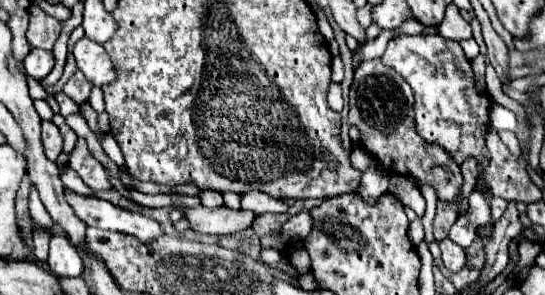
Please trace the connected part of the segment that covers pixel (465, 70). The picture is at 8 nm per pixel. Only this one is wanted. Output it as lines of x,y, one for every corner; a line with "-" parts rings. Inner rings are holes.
397,36
389,40
381,62
405,78
415,94
415,128
417,134
435,146
441,146
457,164
475,158
477,166
485,168
491,160
485,146
489,132
491,98
487,90
475,86
471,62
455,40
437,36

